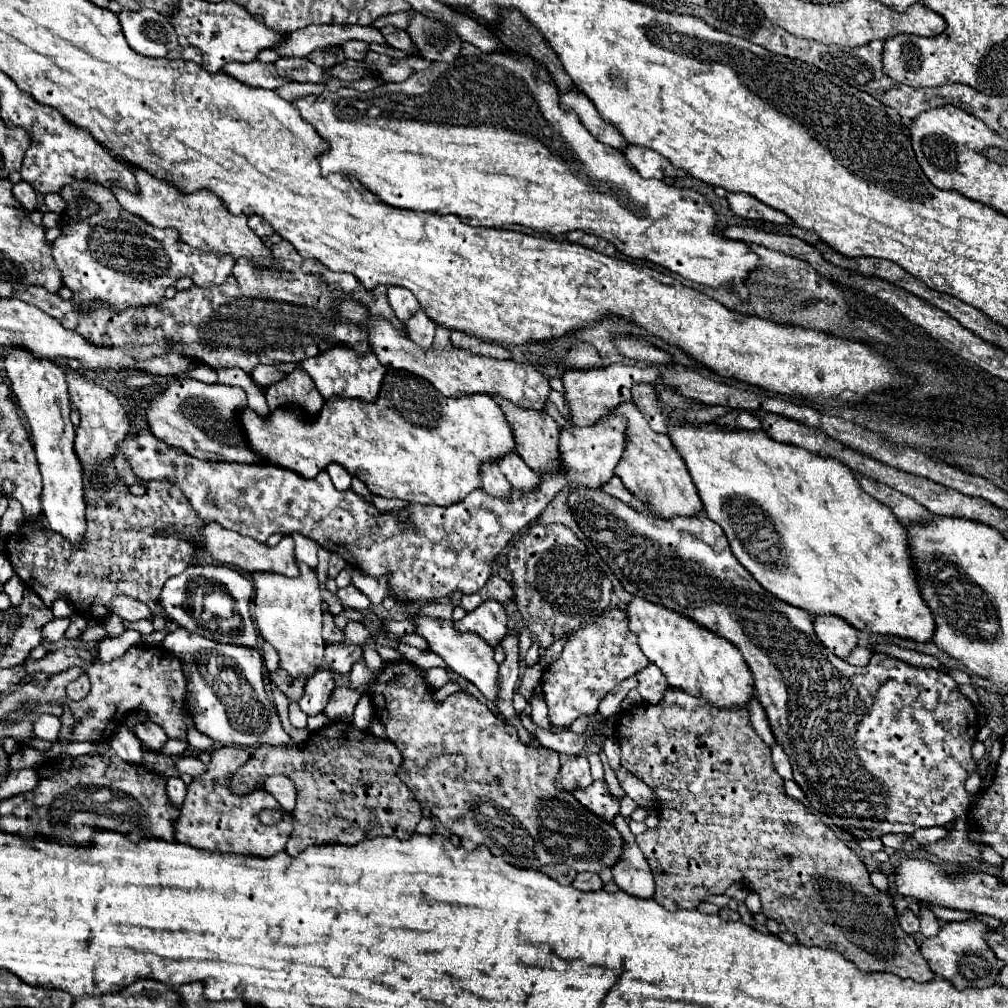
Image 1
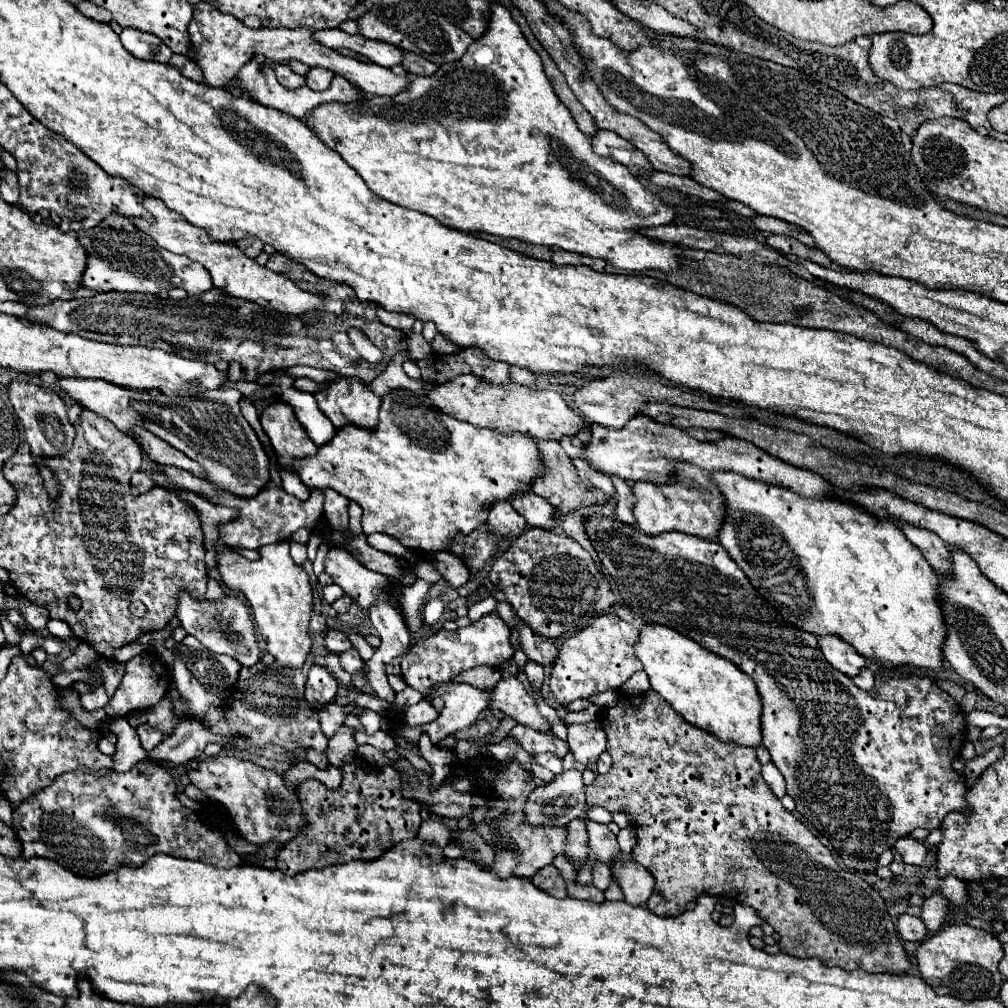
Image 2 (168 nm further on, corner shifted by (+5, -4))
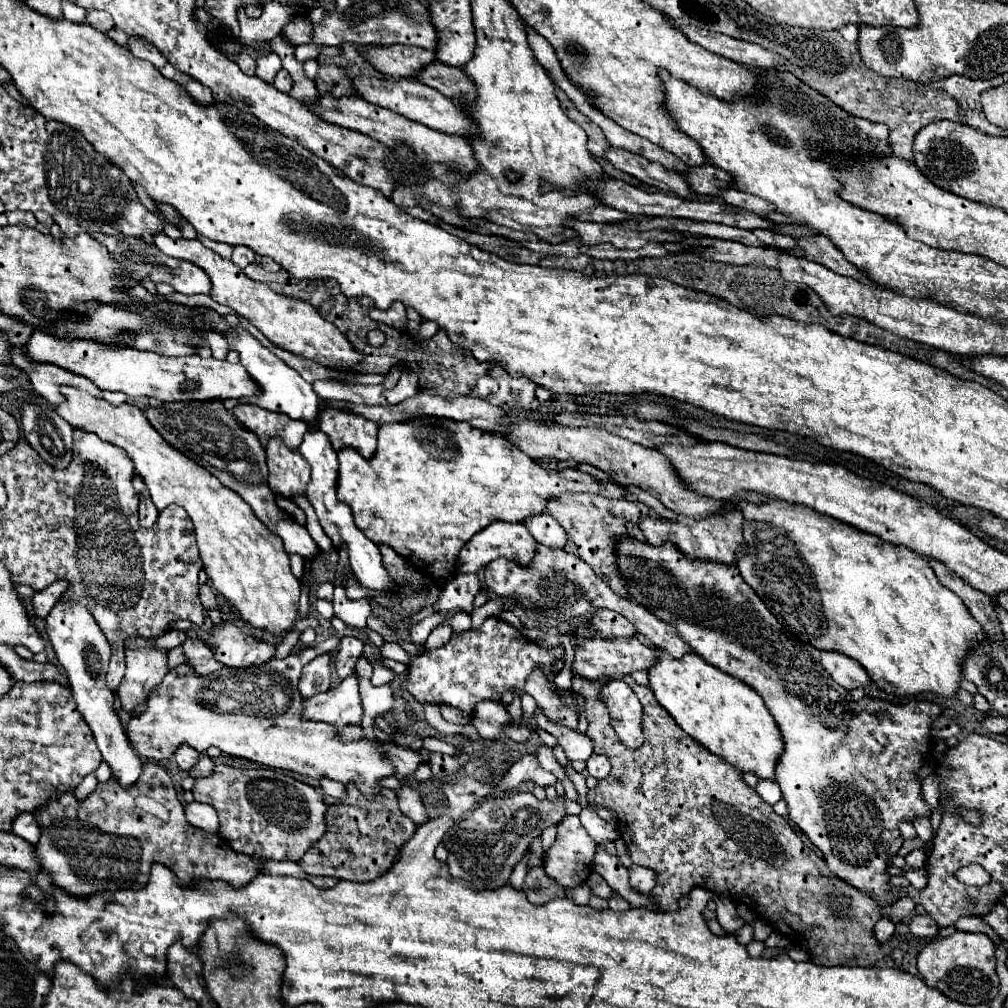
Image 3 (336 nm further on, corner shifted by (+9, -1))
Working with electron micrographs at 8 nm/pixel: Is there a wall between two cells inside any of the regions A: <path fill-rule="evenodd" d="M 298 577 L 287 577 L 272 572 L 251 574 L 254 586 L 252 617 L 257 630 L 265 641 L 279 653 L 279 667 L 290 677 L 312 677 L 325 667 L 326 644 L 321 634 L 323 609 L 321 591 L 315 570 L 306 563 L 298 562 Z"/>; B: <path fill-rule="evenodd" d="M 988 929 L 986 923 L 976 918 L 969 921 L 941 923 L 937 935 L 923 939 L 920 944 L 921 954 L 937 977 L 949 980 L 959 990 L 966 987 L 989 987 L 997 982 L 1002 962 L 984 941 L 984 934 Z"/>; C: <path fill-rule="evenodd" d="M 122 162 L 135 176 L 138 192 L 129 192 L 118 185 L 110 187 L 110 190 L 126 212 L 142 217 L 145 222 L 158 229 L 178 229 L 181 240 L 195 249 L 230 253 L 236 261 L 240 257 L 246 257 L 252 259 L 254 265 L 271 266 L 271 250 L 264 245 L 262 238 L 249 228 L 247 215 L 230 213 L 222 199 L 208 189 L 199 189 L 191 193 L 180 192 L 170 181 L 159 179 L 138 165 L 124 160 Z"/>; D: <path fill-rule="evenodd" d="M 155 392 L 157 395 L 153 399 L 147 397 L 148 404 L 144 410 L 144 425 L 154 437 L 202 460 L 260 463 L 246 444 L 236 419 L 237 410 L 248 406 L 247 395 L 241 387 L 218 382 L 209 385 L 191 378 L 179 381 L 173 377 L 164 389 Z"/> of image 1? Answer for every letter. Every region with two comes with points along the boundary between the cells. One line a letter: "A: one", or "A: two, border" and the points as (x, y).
A: one
B: one
C: one
D: one

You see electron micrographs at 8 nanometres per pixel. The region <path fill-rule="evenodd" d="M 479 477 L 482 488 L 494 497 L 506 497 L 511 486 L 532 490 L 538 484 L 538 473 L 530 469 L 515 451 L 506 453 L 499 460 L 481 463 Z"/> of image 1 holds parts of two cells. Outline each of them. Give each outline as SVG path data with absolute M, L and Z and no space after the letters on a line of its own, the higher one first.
M511 451L500 457L498 465L512 487L532 490L538 484L538 473L530 469L519 453Z
M498 460L481 463L479 470L480 481L483 489L494 497L506 497L510 491L510 483L501 473Z

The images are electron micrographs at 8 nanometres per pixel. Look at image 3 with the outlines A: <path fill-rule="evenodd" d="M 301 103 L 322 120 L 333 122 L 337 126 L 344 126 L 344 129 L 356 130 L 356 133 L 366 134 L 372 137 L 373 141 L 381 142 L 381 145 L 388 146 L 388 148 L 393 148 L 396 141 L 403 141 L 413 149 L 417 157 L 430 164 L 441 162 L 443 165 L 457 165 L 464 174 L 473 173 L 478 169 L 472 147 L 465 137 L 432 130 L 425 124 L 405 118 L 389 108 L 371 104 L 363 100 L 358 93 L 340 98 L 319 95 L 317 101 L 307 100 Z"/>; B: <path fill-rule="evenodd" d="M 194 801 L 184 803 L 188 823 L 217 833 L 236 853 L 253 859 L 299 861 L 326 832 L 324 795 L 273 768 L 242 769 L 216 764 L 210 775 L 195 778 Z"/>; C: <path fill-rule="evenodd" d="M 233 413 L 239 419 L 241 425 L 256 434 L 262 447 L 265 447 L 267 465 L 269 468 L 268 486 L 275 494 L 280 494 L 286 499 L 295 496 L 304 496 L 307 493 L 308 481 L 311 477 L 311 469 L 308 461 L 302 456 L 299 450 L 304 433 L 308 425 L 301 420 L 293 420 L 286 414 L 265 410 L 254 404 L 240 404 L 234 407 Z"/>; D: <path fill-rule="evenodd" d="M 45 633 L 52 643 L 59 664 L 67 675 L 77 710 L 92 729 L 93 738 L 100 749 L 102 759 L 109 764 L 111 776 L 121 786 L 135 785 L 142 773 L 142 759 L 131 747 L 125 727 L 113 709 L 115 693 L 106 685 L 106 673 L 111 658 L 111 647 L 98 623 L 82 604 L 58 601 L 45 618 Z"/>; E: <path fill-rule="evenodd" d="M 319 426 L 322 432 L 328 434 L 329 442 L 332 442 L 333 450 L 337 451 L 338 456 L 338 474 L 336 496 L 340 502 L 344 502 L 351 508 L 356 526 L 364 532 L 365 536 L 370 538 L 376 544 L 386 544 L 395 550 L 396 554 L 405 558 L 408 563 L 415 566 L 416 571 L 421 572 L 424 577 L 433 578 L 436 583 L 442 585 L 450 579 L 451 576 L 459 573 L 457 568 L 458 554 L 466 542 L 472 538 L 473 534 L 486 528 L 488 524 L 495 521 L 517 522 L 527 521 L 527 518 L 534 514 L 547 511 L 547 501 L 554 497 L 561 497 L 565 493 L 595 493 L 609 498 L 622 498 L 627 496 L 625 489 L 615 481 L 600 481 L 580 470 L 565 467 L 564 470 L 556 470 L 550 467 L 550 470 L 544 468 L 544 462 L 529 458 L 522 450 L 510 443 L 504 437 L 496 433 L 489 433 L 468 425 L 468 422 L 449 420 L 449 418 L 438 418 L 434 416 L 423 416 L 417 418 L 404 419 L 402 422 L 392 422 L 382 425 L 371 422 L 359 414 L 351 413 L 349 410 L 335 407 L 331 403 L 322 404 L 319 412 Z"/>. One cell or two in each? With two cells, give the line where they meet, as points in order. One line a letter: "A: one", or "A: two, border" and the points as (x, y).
A: one
B: two, border (194, 801), (209, 803), (214, 808), (218, 821), (217, 833)
C: two, border (266, 446), (273, 437), (277, 436), (290, 448), (298, 449)
D: one
E: two, border (379, 425), (376, 432), (376, 447), (368, 458), (350, 445), (343, 446), (337, 451)

